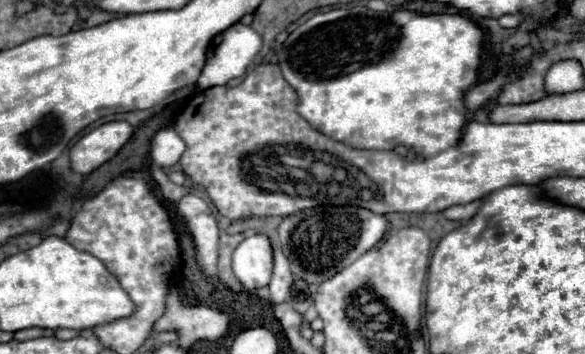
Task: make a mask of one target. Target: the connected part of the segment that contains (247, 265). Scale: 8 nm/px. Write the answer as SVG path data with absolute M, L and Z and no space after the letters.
M264 234L242 240L232 254L232 272L246 290L262 288L272 276L272 242Z

